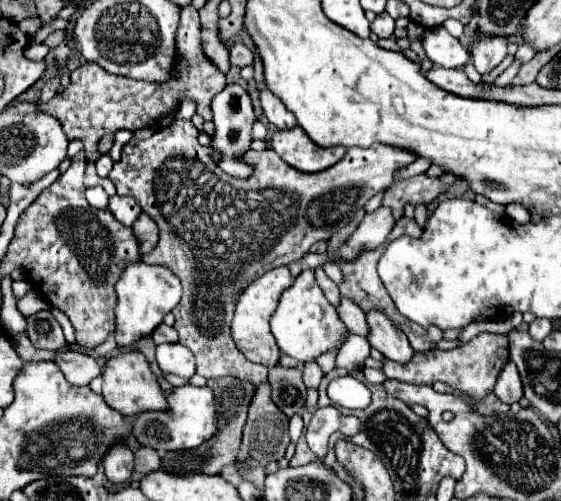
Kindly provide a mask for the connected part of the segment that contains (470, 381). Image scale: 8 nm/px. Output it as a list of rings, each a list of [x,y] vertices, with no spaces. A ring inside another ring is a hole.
[[[482,332],[474,336],[468,344],[458,346],[454,350],[430,350],[430,352],[416,352],[408,364],[396,364],[392,360],[384,360],[384,374],[388,378],[396,378],[410,384],[434,384],[436,380],[468,394],[472,400],[486,398],[498,380],[498,372],[510,360],[508,352],[508,338],[502,334]]]

